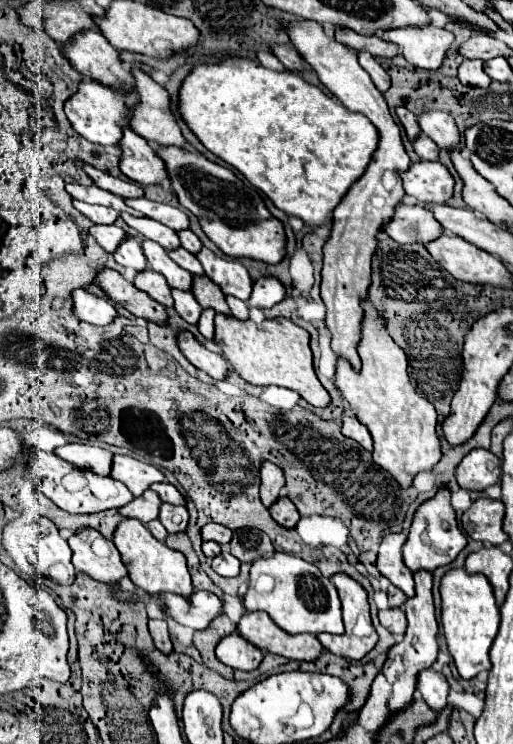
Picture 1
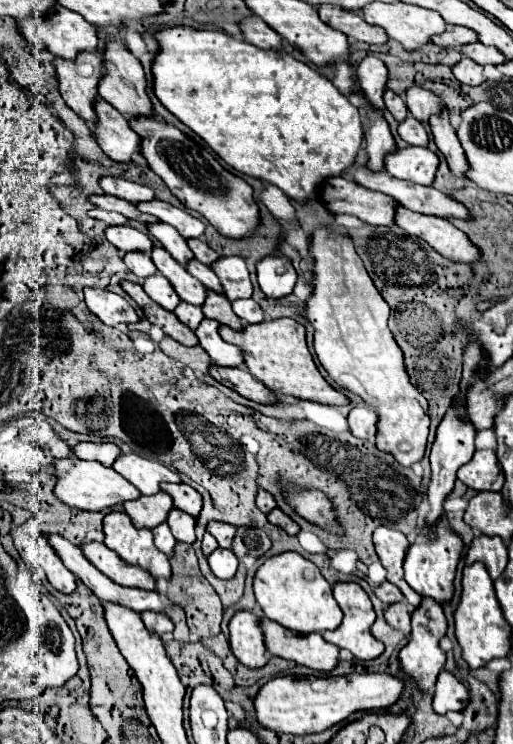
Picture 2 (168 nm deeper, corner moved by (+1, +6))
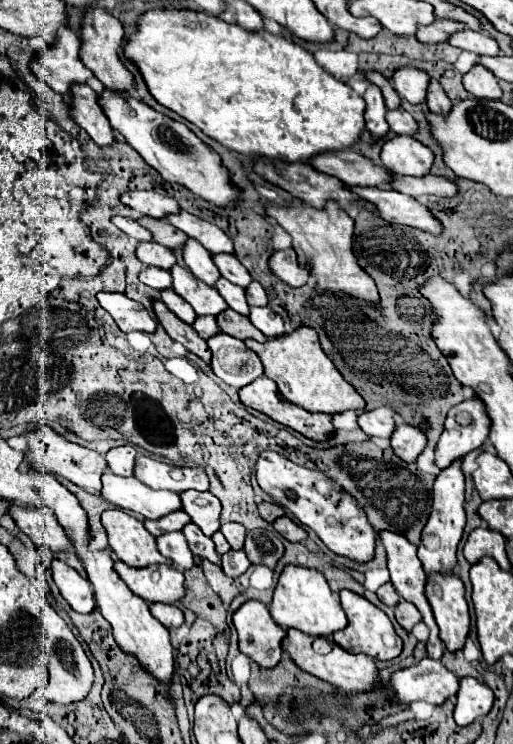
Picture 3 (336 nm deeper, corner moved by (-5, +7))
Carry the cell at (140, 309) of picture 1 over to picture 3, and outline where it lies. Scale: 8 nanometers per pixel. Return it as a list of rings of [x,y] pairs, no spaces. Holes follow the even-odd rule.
[[[154,300],[154,312],[158,316],[158,322],[164,326],[164,330],[172,340],[180,342],[182,346],[186,346],[188,352],[194,352],[198,358],[210,364],[210,348],[206,346],[206,340],[202,340],[192,326],[184,324],[176,314],[168,312],[168,308],[160,300]]]

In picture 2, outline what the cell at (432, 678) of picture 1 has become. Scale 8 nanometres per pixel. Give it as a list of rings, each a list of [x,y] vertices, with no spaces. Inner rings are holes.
[[[442,669],[442,673],[438,673],[438,679],[436,679],[432,707],[444,715],[448,711],[464,709],[466,701],[468,701],[468,689],[452,673]]]

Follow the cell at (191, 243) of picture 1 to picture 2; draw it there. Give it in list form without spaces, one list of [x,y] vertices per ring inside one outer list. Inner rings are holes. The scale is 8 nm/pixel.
[[[186,239],[186,241],[188,241],[188,247],[192,249],[194,257],[196,257],[198,261],[202,261],[204,265],[210,265],[212,261],[218,259],[218,253],[214,253],[202,239]]]

